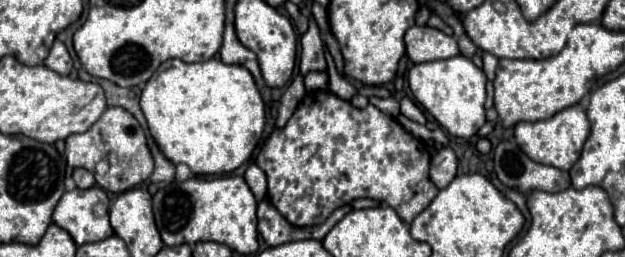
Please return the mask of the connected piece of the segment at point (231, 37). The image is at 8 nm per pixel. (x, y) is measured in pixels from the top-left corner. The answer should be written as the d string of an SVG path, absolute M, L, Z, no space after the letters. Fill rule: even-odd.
M227 24L227 26L225 26L225 36L223 36L223 46L221 46L221 50L219 50L219 56L221 56L221 60L223 60L225 64L241 64L241 66L249 68L249 72L253 72L253 78L255 78L257 82L261 80L257 56L237 40L233 24Z

